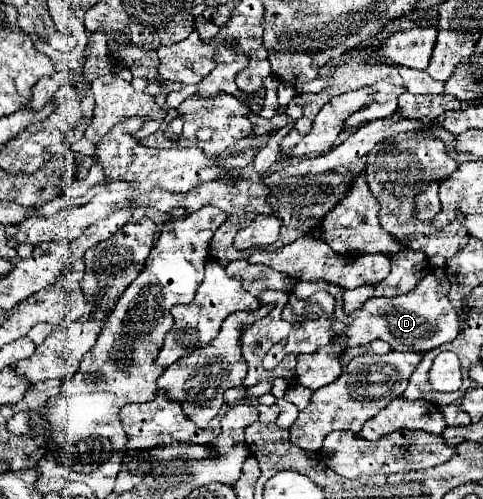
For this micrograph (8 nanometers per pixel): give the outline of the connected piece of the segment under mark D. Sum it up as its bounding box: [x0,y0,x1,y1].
[294,267,462,353]

